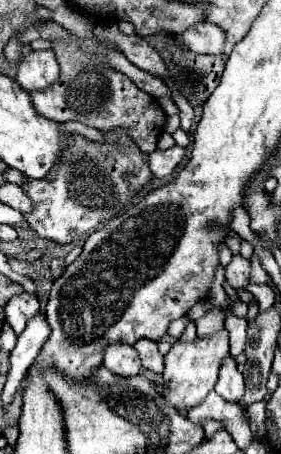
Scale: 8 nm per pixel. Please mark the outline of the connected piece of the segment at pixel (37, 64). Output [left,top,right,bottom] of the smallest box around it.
[16,51,60,91]

